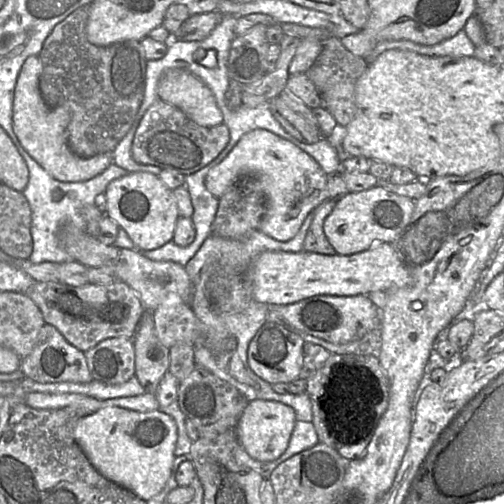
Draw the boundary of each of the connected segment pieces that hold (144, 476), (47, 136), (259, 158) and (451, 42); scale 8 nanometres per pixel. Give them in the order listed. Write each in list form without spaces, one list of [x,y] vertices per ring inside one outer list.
[[[116,406],[101,408],[78,421],[74,438],[101,475],[145,501],[163,489],[172,473],[177,426],[160,409],[137,412]]]
[[[39,55],[29,56],[20,69],[13,97],[13,132],[25,151],[56,180],[70,183],[90,180],[113,163],[113,152],[83,158],[71,151],[67,141],[70,110],[67,106],[50,108],[45,103],[39,87],[41,71]]]
[[[258,128],[242,135],[227,157],[209,171],[205,178],[205,186],[214,197],[220,199],[230,188],[246,177],[255,179],[254,187],[261,191],[266,199],[266,212],[258,230],[277,241],[285,242],[293,238],[308,214],[328,199],[328,175],[320,165],[306,152],[268,130]]]
[[[461,29],[451,38],[431,46],[416,44],[408,40],[381,42],[370,52],[367,61],[373,60],[380,53],[388,49],[412,51],[430,57],[471,57],[473,56],[475,46]]]

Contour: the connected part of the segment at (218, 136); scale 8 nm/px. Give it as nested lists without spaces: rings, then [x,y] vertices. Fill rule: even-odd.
[[[156,100],[140,121],[132,141],[131,154],[137,163],[187,176],[212,162],[229,140],[230,133],[226,125],[200,126],[174,105]]]

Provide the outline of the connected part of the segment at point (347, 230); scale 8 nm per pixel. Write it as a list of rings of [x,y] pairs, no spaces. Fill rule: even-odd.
[[[380,185],[360,192],[348,192],[326,217],[324,234],[336,254],[352,255],[365,251],[377,243],[393,243],[409,223],[415,201],[392,193]]]

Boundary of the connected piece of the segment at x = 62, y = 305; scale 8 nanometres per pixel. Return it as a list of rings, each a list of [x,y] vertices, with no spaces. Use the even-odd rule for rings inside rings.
[[[35,282],[25,293],[40,309],[45,324],[54,326],[77,349],[86,352],[103,340],[133,338],[145,309],[128,284],[87,284],[74,287],[60,282]]]

